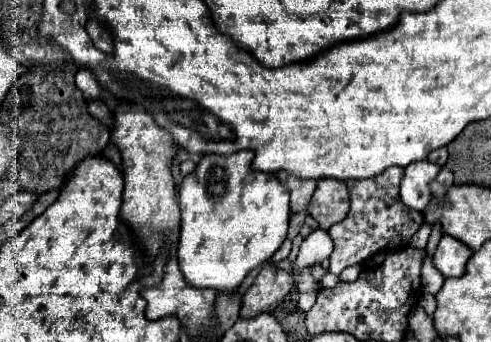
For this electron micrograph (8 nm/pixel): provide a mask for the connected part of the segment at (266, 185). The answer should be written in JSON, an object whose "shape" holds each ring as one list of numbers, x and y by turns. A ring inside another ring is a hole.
{"shape":[[241,150,231,158,203,156,195,172,185,176,179,192,181,232,177,260,193,288,231,292,247,274,267,262,283,244,289,224,289,194,275,174,249,170,253,154]]}

